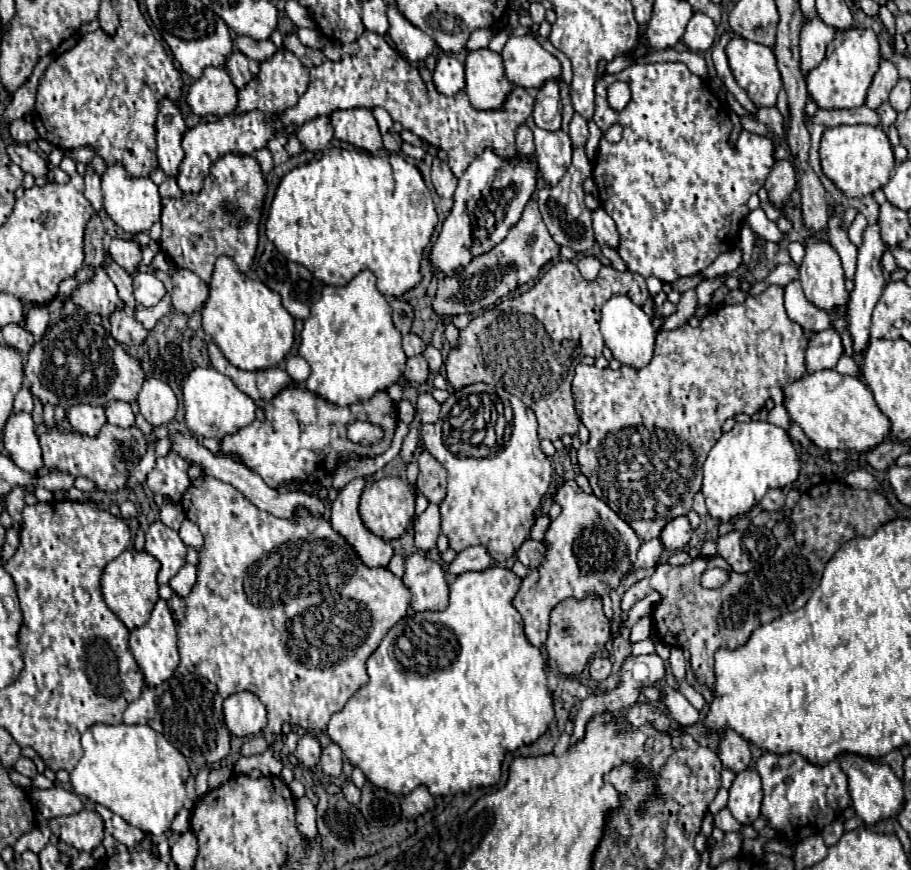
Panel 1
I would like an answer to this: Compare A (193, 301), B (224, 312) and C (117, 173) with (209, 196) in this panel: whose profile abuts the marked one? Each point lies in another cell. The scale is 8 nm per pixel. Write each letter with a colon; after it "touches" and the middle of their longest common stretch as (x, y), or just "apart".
A: touches (193, 273)
B: touches (233, 263)
C: touches (160, 208)

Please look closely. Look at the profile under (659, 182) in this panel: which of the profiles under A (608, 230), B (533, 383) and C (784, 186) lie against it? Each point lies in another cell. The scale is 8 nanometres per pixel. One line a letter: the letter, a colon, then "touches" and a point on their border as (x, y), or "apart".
A: touches (615, 225)
B: touches (637, 273)
C: touches (769, 174)

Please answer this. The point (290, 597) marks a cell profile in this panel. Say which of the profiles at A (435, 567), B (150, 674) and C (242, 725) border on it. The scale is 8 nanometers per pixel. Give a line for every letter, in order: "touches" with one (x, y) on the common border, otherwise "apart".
A: touches (408, 592)
B: touches (176, 635)
C: touches (259, 701)

